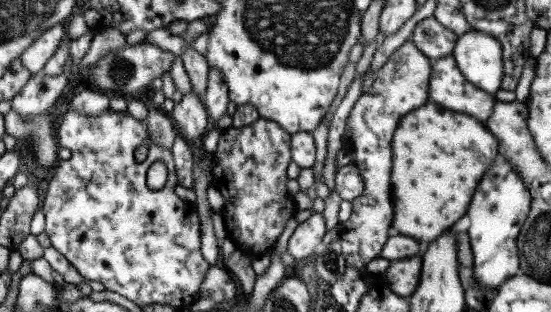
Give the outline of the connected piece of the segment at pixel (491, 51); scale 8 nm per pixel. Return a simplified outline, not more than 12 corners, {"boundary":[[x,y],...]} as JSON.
{"boundary":[[470,29],[450,55],[466,81],[494,96],[501,89],[495,37]]}

